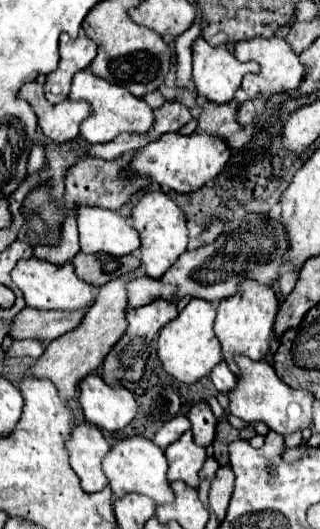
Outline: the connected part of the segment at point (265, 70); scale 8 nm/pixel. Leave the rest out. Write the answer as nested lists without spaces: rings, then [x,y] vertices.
[[[252,38],[252,40],[244,40],[234,44],[234,56],[240,62],[258,62],[260,64],[260,72],[258,74],[248,74],[242,82],[242,90],[246,92],[248,98],[258,98],[258,94],[262,94],[262,98],[270,98],[278,92],[288,92],[288,90],[296,90],[304,78],[304,66],[300,64],[298,56],[290,50],[288,42],[282,38]]]

